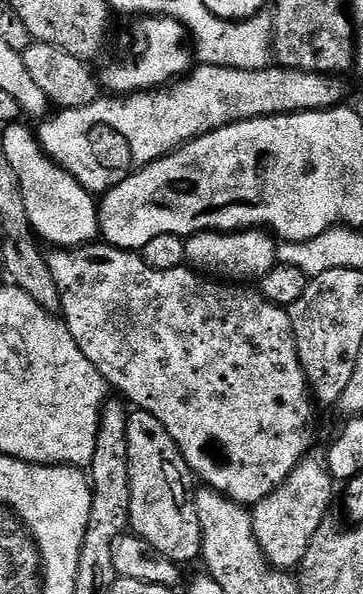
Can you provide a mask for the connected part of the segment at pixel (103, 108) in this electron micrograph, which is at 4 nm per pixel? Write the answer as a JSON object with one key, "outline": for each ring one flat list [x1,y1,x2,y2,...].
{"outline":[[201,64,180,77,172,86,160,87,154,91,138,91,120,98,107,98,109,100,99,98,87,106,58,111,58,116,50,115,40,121,41,129,36,129,35,136,41,151,58,168,68,176,74,176,88,192,104,194,119,186,119,182,123,182,140,168,145,168,151,162,190,144,192,140,198,140,208,132,214,132,228,124,264,116,289,116,293,112,321,112,325,108,336,108,344,101,341,99,345,96,345,88,339,81,340,79,321,76,317,72,296,72,280,66,239,70]]}

